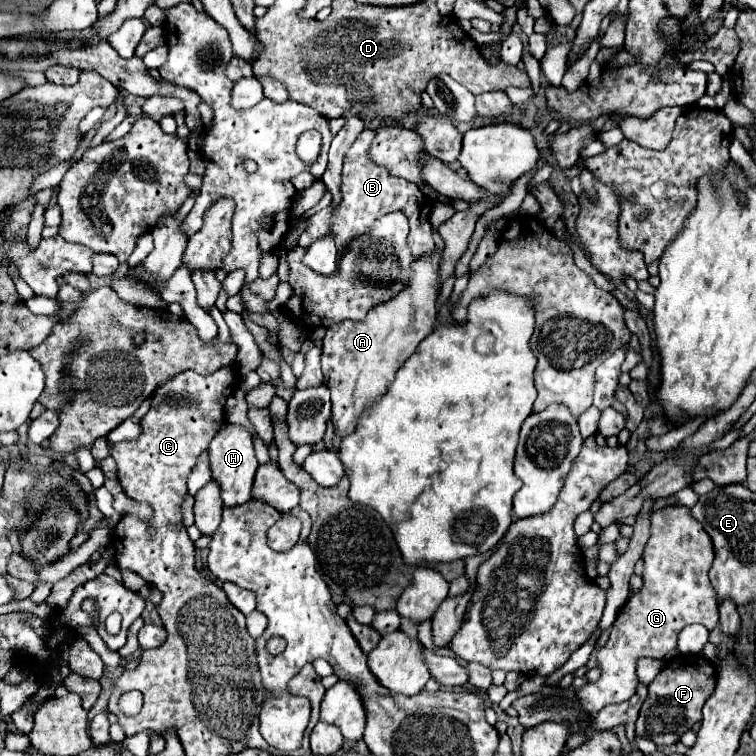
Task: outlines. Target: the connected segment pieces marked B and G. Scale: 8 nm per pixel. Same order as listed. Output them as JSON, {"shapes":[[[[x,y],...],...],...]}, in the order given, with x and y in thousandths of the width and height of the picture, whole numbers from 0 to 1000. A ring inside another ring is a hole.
{"shapes":[[[[481,169],[479,177],[468,185],[468,190],[463,193],[458,212],[455,212],[455,225],[452,225],[452,267],[447,275],[429,275],[423,280],[418,280],[415,286],[407,288],[407,299],[405,304],[397,310],[394,315],[394,325],[407,328],[415,317],[421,317],[423,312],[442,307],[444,315],[444,325],[452,333],[455,325],[471,312],[471,310],[484,310],[492,299],[492,294],[508,283],[516,280],[534,280],[540,288],[542,298],[542,308],[540,315],[540,325],[545,331],[548,339],[558,339],[574,331],[574,317],[571,317],[571,302],[569,302],[569,265],[556,254],[556,249],[534,235],[524,235],[519,233],[508,220],[500,220],[497,214],[492,214],[487,209],[487,196],[495,185],[497,175],[489,169]]],[[[889,667],[862,680],[862,709],[849,733],[852,772],[823,802],[804,849],[791,860],[796,886],[794,899],[762,913],[762,918],[767,918],[767,934],[772,934],[775,944],[791,944],[791,939],[804,931],[828,929],[844,907],[841,873],[849,868],[878,870],[894,857],[897,839],[905,828],[923,823],[939,836],[944,833],[950,825],[950,786],[937,770],[942,738],[942,714],[937,714],[926,690],[910,683],[907,669]]]]}

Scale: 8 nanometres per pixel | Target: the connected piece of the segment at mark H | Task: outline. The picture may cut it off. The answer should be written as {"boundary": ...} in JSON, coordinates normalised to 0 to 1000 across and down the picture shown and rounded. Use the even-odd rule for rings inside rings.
{"boundary":[[[299,561],[291,574],[283,577],[283,582],[275,590],[275,608],[278,608],[278,624],[280,635],[291,643],[291,659],[296,669],[315,669],[328,661],[333,661],[333,632],[339,627],[341,608],[336,603],[333,577],[323,563],[315,561]]]}

